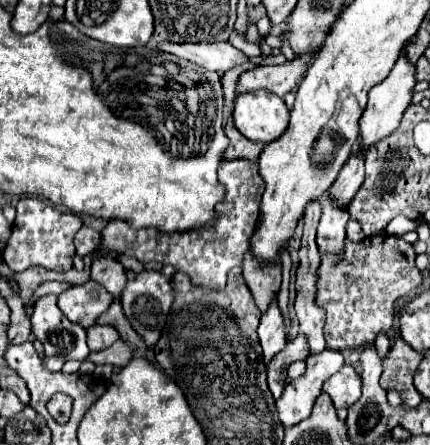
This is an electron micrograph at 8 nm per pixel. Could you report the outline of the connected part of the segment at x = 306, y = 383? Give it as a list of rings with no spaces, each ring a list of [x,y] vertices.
[[[324,349],[318,355],[310,355],[306,363],[306,373],[300,379],[292,379],[284,387],[282,397],[276,401],[278,417],[286,429],[312,415],[312,407],[322,391],[322,383],[344,367],[344,357],[338,351]]]

